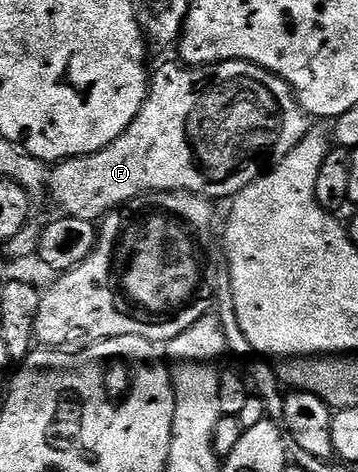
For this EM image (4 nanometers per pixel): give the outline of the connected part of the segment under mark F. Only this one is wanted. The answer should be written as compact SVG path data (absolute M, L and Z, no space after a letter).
M246 60L200 66L165 64L152 73L149 93L135 122L103 150L60 161L54 167L57 169L49 172L47 192L50 197L53 195L64 215L94 222L146 192L193 192L206 198L232 198L283 162L309 133L310 127L310 117L301 109L287 81L263 66Z

